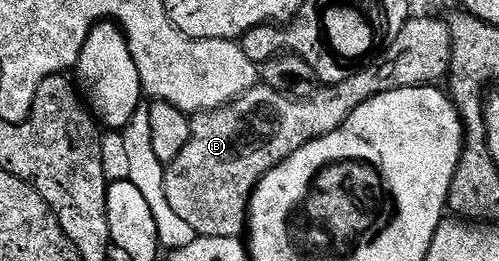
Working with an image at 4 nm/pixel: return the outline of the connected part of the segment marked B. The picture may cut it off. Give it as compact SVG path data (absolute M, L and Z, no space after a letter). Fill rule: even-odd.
M412 17L402 29L402 33L394 37L391 45L381 51L374 62L354 73L354 77L346 77L346 81L321 86L311 99L292 99L270 87L257 85L251 87L245 95L239 95L233 103L191 116L192 135L186 147L164 168L166 201L170 201L170 209L174 209L174 213L178 213L178 217L182 217L182 221L186 221L186 225L190 225L190 229L194 229L197 236L241 238L248 225L248 202L252 200L252 195L264 175L289 159L298 149L302 149L302 145L326 133L334 133L334 129L341 127L346 117L350 117L350 113L358 109L358 105L366 105L366 101L382 93L390 93L394 89L439 84L447 76L451 60L452 34L447 22L443 18Z

